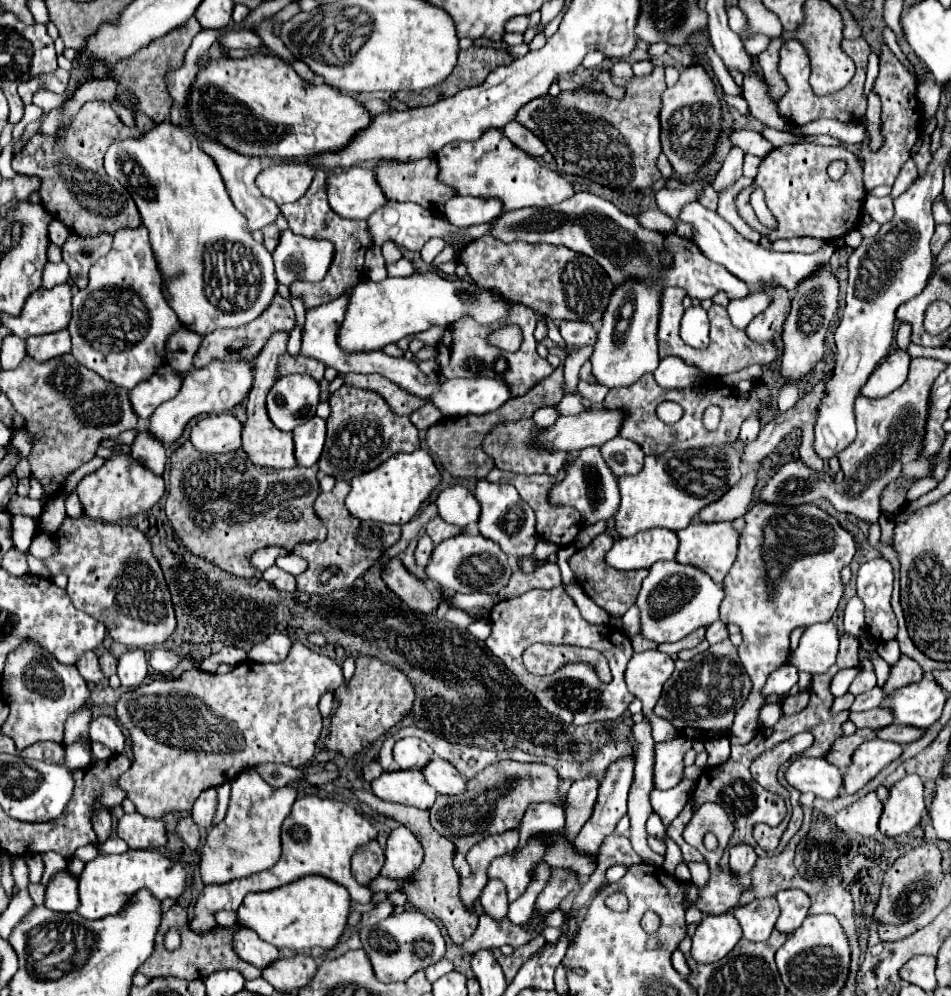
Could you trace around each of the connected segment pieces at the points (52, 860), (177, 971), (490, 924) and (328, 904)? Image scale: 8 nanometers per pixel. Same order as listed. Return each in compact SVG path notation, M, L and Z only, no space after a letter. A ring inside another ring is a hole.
M44 852L42 854L42 862L44 862L44 874L42 874L42 880L40 880L42 884L46 884L58 868L66 866L66 860L56 852Z
M174 904L164 916L162 916L162 924L160 924L160 930L155 937L154 952L150 954L150 958L138 968L138 972L144 972L148 978L154 978L154 976L178 976L178 978L184 978L184 980L196 980L196 978L206 978L208 974L216 972L216 970L238 970L246 980L252 980L252 978L258 978L258 968L240 960L240 956L232 950L232 930L230 928L214 928L212 932L204 934L204 936L198 936L196 932L190 930L188 926L188 916L186 916L186 910L180 908L178 904ZM170 928L178 928L180 930L180 948L176 950L168 950L164 946L164 936Z
M482 914L476 932L472 934L472 938L462 948L468 954L474 954L480 948L500 948L502 944L510 944L516 948L516 946L522 946L528 940L540 936L546 927L546 923L542 921L532 932L526 932L520 926L514 926L510 922L510 918L492 920L490 916Z
M306 876L304 880L296 880L296 884L284 884L284 888L274 888L268 892L250 892L238 908L238 918L244 926L252 928L262 940L280 948L290 948L294 952L308 952L314 946L332 948L346 928L346 918L350 912L350 896L346 888L340 884L332 884L332 880L324 880L324 876Z

